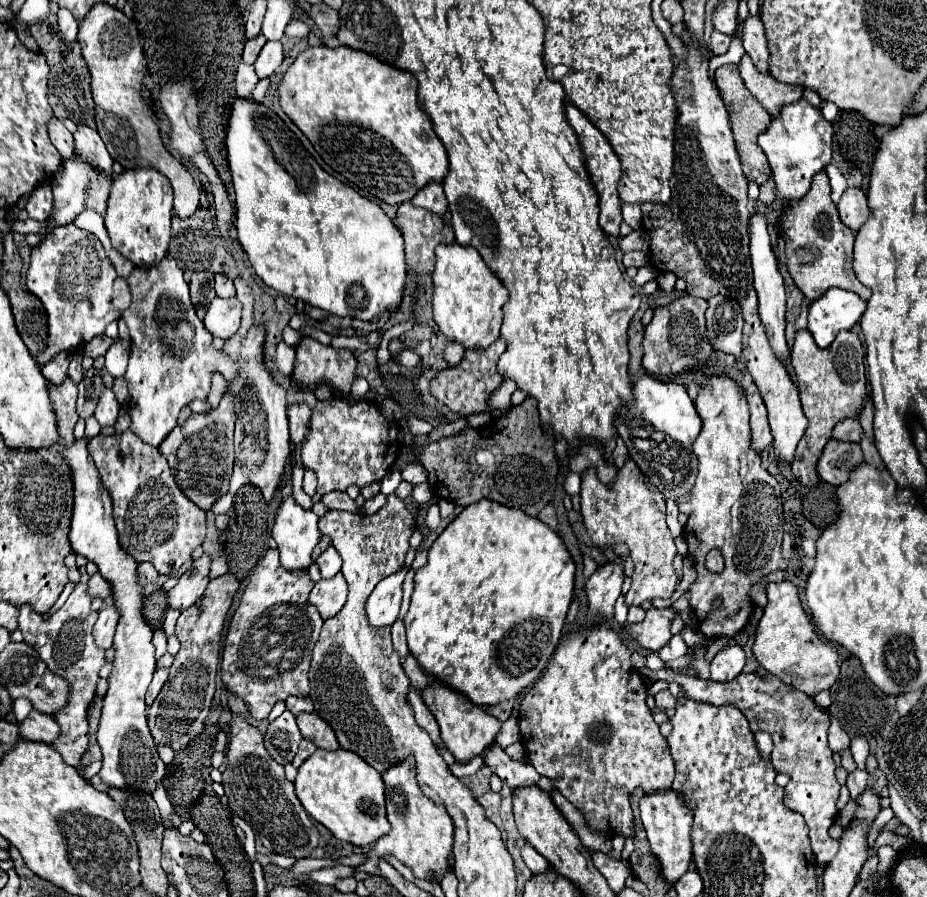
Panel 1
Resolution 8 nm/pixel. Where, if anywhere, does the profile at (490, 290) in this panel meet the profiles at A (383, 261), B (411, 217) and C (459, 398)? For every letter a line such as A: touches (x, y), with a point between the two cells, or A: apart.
A: apart
B: touches (434, 254)
C: touches (493, 342)

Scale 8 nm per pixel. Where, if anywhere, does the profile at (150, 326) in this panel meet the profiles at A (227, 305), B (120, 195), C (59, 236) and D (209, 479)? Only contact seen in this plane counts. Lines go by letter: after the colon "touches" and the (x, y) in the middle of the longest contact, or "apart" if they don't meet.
A: touches (206, 329)
B: touches (152, 265)
C: touches (130, 297)
D: touches (165, 436)

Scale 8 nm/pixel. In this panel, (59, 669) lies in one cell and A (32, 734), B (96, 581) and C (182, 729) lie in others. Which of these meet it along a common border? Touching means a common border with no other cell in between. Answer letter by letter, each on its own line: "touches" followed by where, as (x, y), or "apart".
A: touches (58, 729)
B: touches (88, 592)
C: apart

